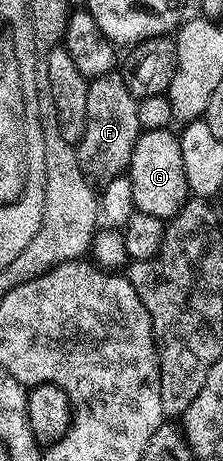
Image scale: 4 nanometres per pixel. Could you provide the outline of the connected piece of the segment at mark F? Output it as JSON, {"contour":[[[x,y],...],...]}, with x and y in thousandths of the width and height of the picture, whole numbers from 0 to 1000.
{"contour":[[[511,152],[399,174],[390,273],[372,282],[372,299],[336,319],[354,360],[422,401],[462,403],[484,390],[574,375],[596,319],[641,284],[623,273],[614,219],[619,210],[570,195],[570,178],[538,154]]]}

